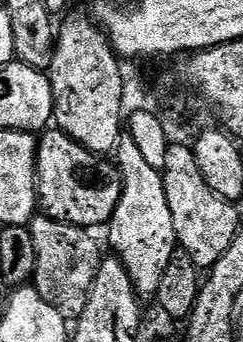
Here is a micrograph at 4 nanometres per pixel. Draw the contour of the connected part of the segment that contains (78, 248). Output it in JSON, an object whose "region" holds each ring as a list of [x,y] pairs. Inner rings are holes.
{"region":[[[43,213],[33,218],[30,230],[34,237],[34,253],[36,254],[34,276],[36,291],[46,302],[54,305],[54,309],[58,309],[58,313],[66,321],[79,319],[82,309],[86,309],[86,301],[94,285],[94,277],[102,262],[100,247],[92,236],[95,234],[83,227],[54,221]]]}

